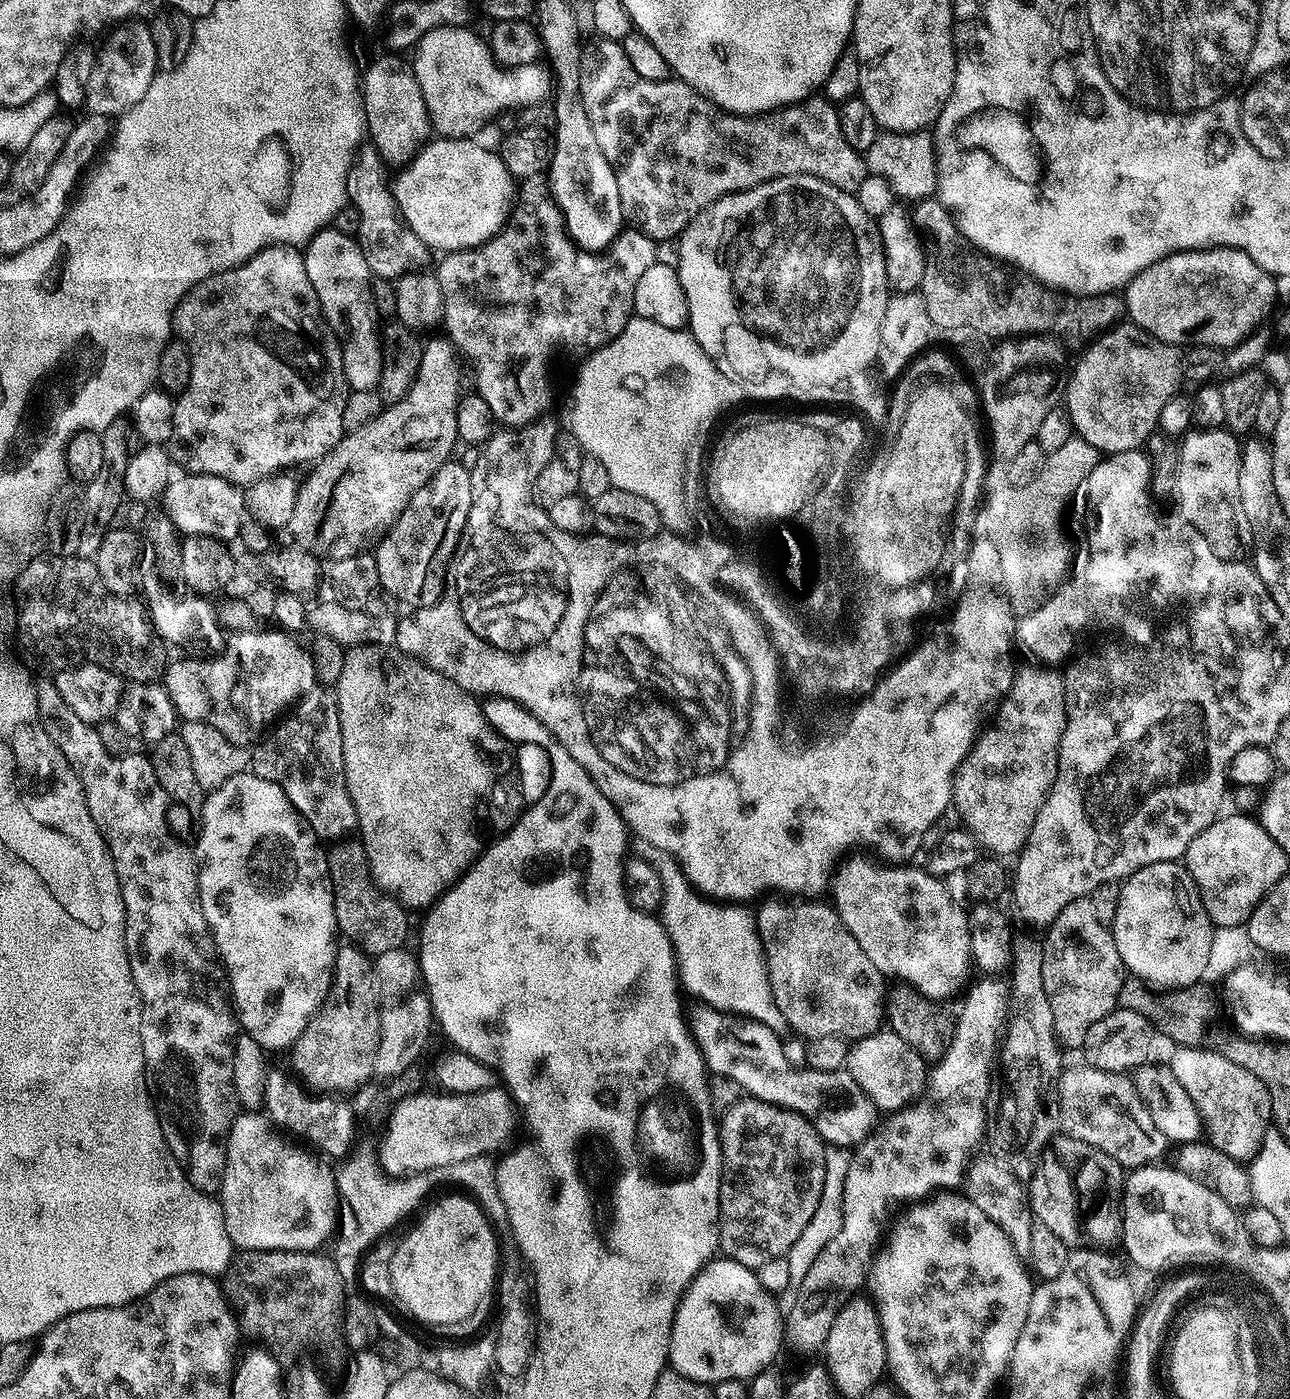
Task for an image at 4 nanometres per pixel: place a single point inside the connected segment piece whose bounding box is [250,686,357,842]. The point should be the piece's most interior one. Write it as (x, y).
(303, 755)

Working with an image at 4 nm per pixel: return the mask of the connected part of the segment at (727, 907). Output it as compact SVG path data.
M636 840L635 855L641 856L662 878L663 906L660 911L662 930L670 938L676 952L678 975L685 993L700 999L701 1005L733 1017L745 1016L745 1021L761 1024L777 1034L789 1031L788 1021L774 1002L772 987L764 961L764 946L756 933L756 922L747 907L736 902L713 900L696 890L683 868L666 850Z

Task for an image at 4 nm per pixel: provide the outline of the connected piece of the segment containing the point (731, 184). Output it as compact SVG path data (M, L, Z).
M592 38L585 43L580 50L580 69L578 70L578 90L582 98L582 106L586 106L586 118L590 118L590 130L594 130L594 139L598 141L598 147L602 154L606 154L606 162L614 170L614 178L618 182L618 198L622 202L622 214L625 221L635 231L649 239L663 242L663 240L675 241L684 227L690 223L702 210L706 210L714 202L722 197L729 196L742 190L750 190L759 184L765 184L771 180L777 180L780 176L813 176L822 182L830 182L830 186L838 186L838 190L859 193L864 179L869 179L868 161L861 153L846 142L840 125L840 113L833 101L820 94L813 94L798 104L787 104L784 108L776 108L772 112L762 112L759 116L740 116L736 112L726 112L716 104L711 104L702 94L695 92L689 84L679 78L669 78L662 82L650 82L650 78L642 78L642 74L636 73L630 66L629 60L624 53L624 45L618 40L606 40L603 38Z

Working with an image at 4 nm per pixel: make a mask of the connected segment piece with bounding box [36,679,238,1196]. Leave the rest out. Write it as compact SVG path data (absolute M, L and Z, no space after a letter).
M51 679L39 681L36 684L36 701L38 702L40 724L46 730L46 734L50 734L50 742L54 742L54 746L58 746L58 750L64 755L66 762L82 782L82 790L86 798L86 806L90 810L90 818L94 818L94 822L104 839L104 844L108 848L108 853L112 855L114 870L120 883L120 893L124 903L124 941L128 951L130 974L134 978L134 986L140 995L140 1037L142 1038L144 1067L148 1073L151 1091L154 1093L156 1110L160 1114L160 1125L162 1126L164 1141L170 1146L170 1150L177 1162L184 1167L184 1172L188 1175L189 1182L198 1191L203 1192L204 1195L216 1196L222 1186L222 1178L226 1170L228 1132L238 1115L238 1101L234 1090L234 1082L232 1081L234 1078L234 1050L232 1049L232 1043L236 1041L238 1035L238 1017L232 1003L228 973L225 972L220 953L216 950L212 931L206 922L206 914L202 914L196 853L189 845L187 848L168 829L170 801L166 790L162 790L162 782L158 782L158 774L154 774L154 766L147 755L139 756L136 750L132 750L126 756L116 756L110 750L106 750L106 746L102 746L102 738L98 738L96 725L82 722L82 718L78 718L78 714L74 714L74 710L70 710L70 706L66 706L66 701L63 700L62 694L58 694L56 685Z

